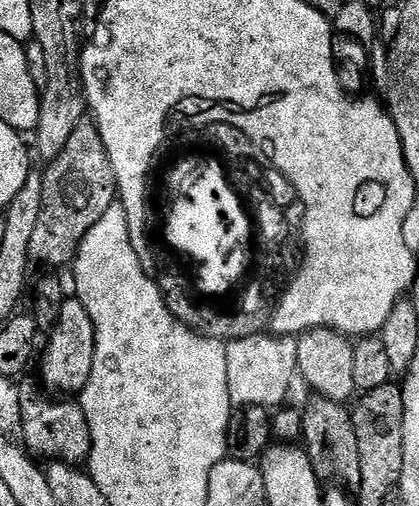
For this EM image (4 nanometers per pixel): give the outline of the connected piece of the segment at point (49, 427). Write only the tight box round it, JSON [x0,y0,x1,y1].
[19,380,92,465]

